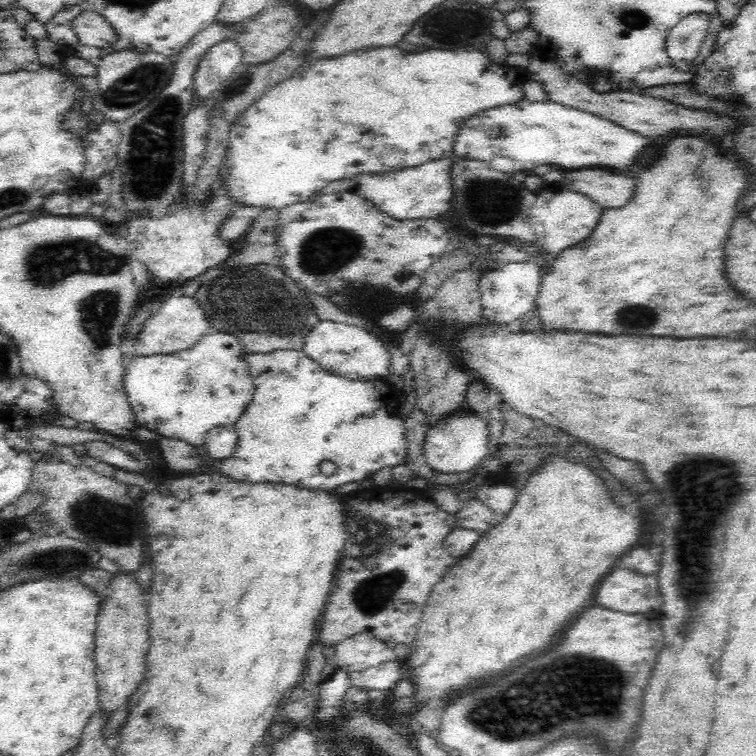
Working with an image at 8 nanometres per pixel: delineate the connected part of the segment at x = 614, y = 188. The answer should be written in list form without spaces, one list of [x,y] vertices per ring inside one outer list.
[[[572,170],[564,174],[564,188],[580,194],[588,194],[588,198],[592,198],[594,202],[598,202],[604,208],[614,208],[614,206],[622,206],[626,204],[626,200],[630,200],[632,188],[634,188],[634,180],[622,174],[612,174],[610,170]]]

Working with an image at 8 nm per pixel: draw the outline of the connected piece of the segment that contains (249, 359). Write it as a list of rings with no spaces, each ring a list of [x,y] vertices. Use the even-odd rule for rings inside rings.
[[[275,350],[273,353],[266,354],[244,352],[240,354],[240,358],[244,358],[242,361],[248,364],[246,368],[250,374],[260,372],[260,390],[254,390],[254,398],[251,398],[250,406],[236,422],[238,444],[236,444],[234,454],[230,458],[214,460],[210,464],[216,472],[230,476],[236,482],[250,482],[250,484],[282,482],[282,484],[310,486],[310,488],[338,488],[348,482],[364,480],[368,474],[378,472],[380,468],[394,467],[404,460],[406,454],[405,425],[400,418],[380,412],[380,410],[386,410],[382,404],[388,403],[388,400],[382,396],[392,392],[388,383],[382,382],[383,378],[369,379],[364,382],[364,380],[348,380],[348,378],[334,376],[322,370],[301,350]],[[254,408],[290,408],[290,410],[254,410]],[[326,460],[338,466],[336,472],[330,476],[320,472],[320,464]]]

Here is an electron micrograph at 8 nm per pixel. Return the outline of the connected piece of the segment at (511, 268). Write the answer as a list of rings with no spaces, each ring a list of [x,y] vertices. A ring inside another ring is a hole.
[[[504,262],[496,267],[485,270],[481,281],[479,282],[479,289],[481,292],[481,310],[480,314],[484,318],[494,320],[494,322],[505,322],[512,324],[512,322],[519,322],[518,318],[524,317],[530,310],[534,310],[537,306],[537,300],[541,293],[542,276],[546,272],[540,270],[540,263],[535,265],[534,262]]]

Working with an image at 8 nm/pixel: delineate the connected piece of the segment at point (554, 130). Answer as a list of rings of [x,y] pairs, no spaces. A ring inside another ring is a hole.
[[[516,102],[508,106],[494,106],[482,110],[466,120],[454,140],[454,154],[470,160],[484,160],[494,170],[522,172],[534,170],[542,164],[558,164],[562,168],[584,166],[612,166],[628,168],[650,140],[630,134],[604,118],[594,114],[560,106],[554,102]],[[480,124],[480,128],[474,128]]]

